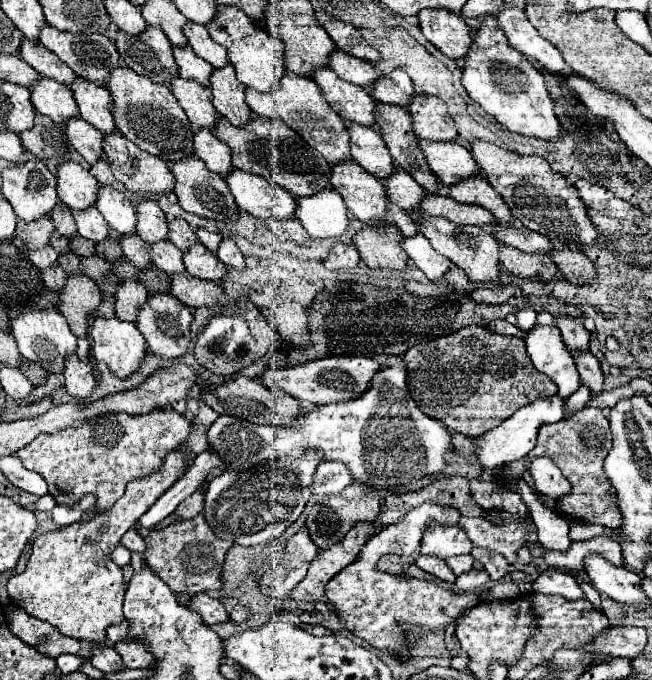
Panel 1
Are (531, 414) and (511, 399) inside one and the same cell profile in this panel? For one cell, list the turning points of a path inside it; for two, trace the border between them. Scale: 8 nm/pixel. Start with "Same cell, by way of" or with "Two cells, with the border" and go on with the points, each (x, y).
Two cells, with the border (473, 439), (499, 427), (503, 422), (506, 422), (506, 419), (512, 417), (516, 411), (532, 404), (535, 400), (557, 395)

